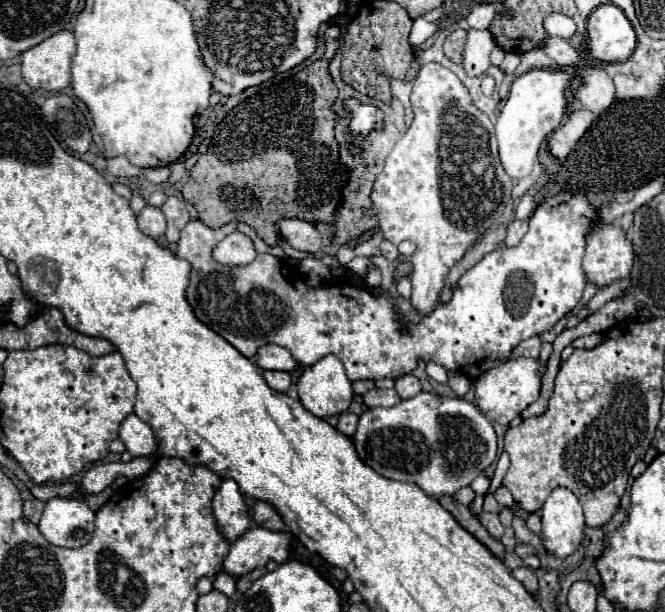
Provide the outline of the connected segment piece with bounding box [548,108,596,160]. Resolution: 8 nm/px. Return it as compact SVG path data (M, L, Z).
M586 108L570 112L570 114L566 116L566 122L562 122L562 124L548 136L550 152L552 152L558 160L566 160L566 156L570 154L570 150L576 146L576 142L584 136L584 132L592 126L594 120L596 120L596 116L594 116L592 112L588 112Z

